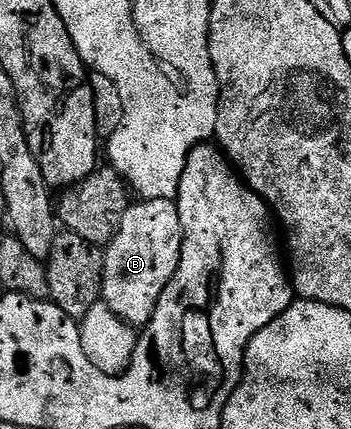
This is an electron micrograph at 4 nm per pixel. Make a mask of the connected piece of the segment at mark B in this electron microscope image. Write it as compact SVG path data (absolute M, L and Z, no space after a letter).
M147 198L135 201L124 212L118 230L104 247L102 259L102 296L101 301L112 308L112 312L121 322L135 328L144 328L154 315L156 304L168 288L182 255L182 225L178 204L172 198Z

